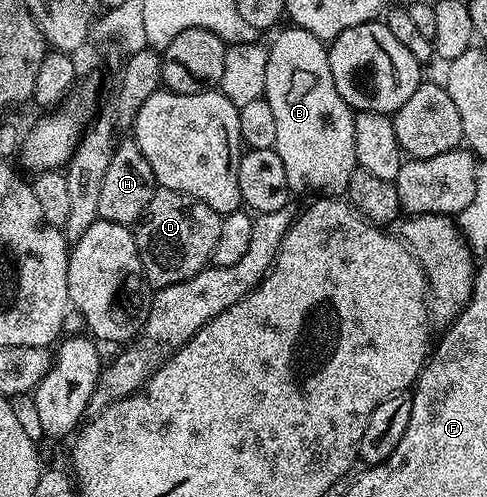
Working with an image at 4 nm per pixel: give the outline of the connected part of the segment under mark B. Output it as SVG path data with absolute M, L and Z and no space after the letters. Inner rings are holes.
M294 25L287 28L267 47L265 65L265 89L263 94L269 108L273 111L274 124L277 125L275 152L285 165L285 177L292 192L316 191L319 197L339 197L347 190L347 182L357 169L355 161L355 116L356 112L337 93L333 85L333 73L329 73L327 47L324 40L313 37L305 29Z

